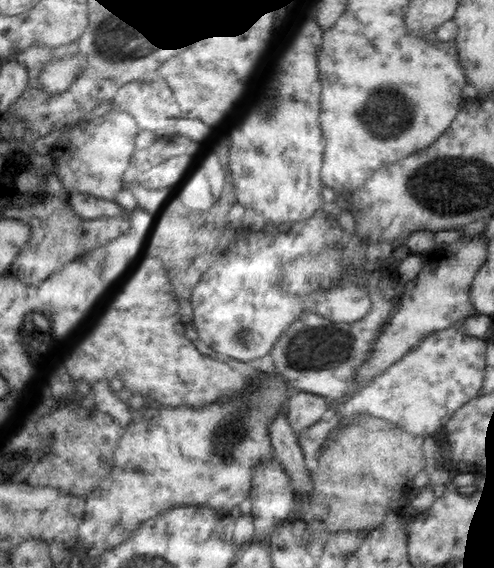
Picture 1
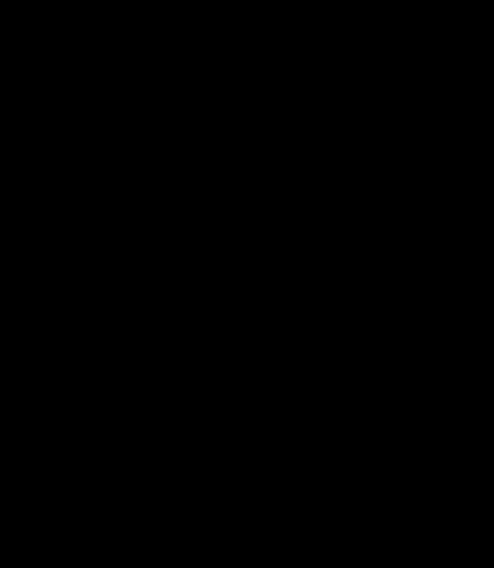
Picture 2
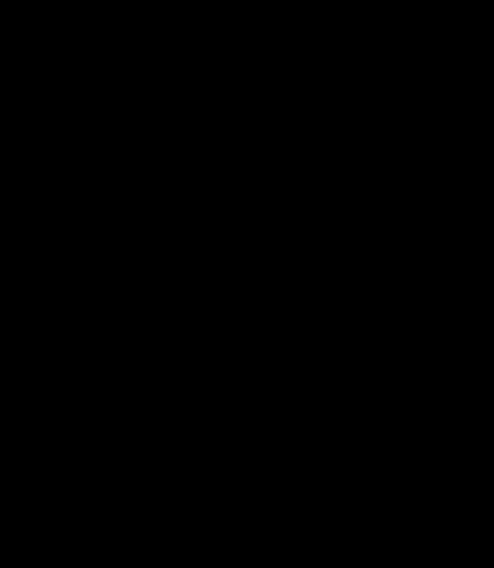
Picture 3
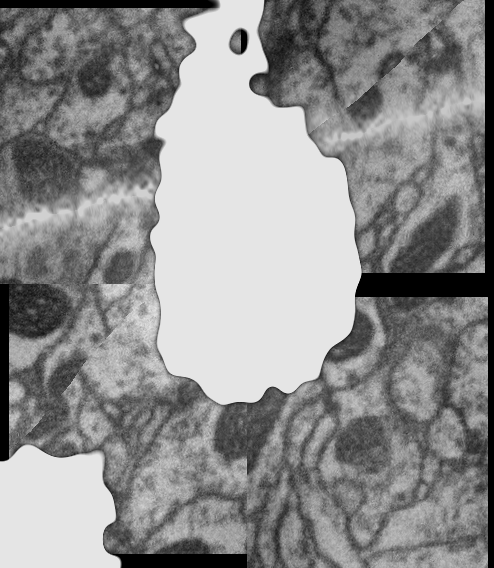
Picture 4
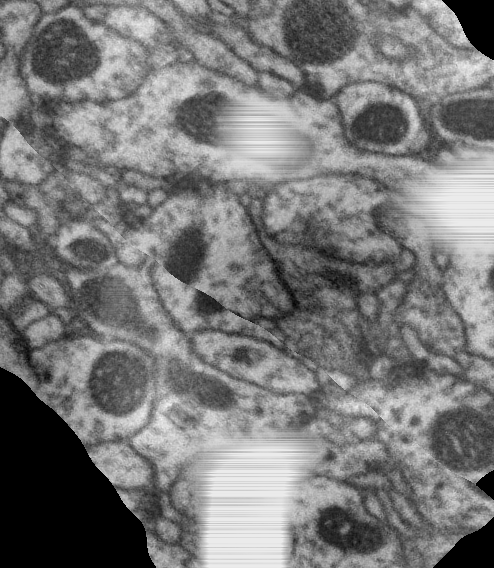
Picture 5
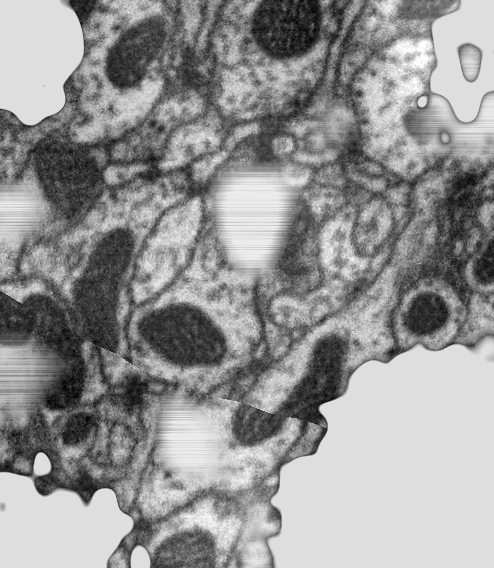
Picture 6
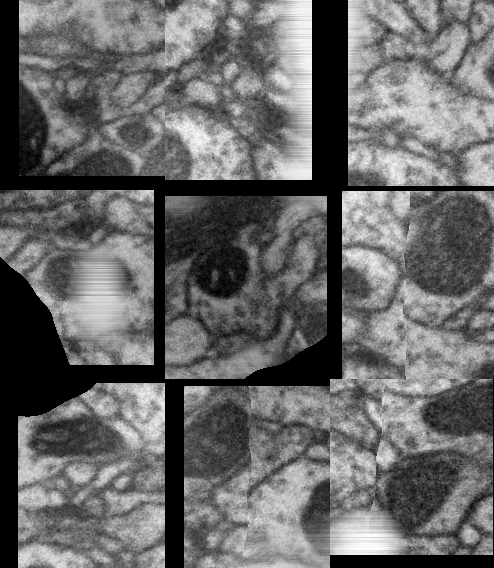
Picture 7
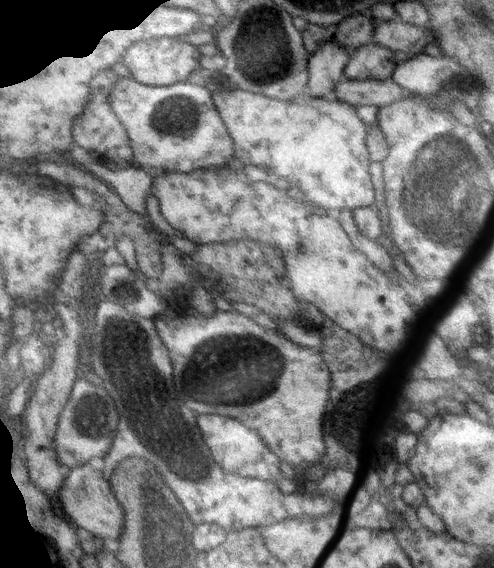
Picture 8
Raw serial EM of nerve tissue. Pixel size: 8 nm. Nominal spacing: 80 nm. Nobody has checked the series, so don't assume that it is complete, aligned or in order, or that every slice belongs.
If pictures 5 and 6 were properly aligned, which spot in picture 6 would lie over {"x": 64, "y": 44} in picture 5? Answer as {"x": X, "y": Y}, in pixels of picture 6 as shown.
{"x": 193, "y": 567}

